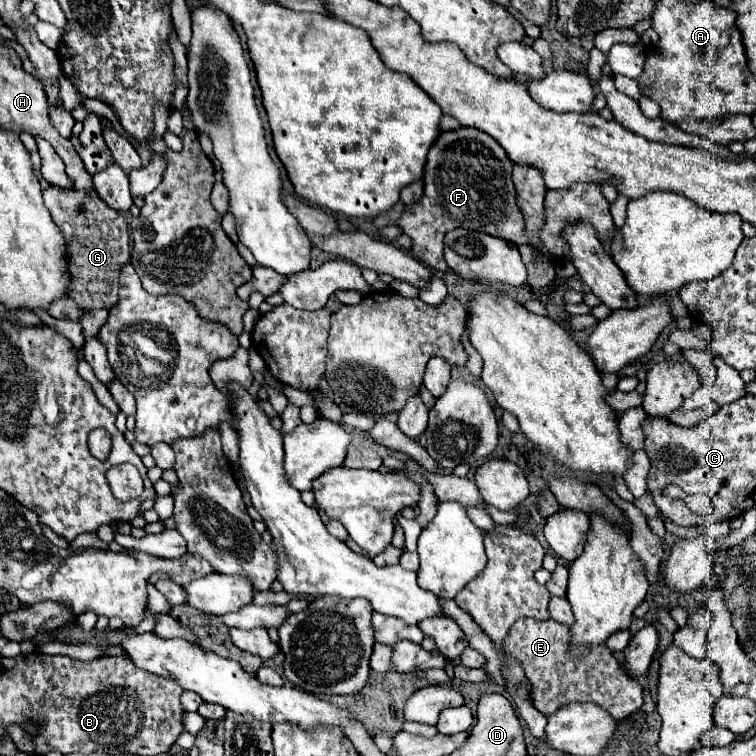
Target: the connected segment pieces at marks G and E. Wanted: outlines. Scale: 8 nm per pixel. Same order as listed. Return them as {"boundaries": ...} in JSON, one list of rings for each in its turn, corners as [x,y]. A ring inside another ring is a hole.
{"boundaries":[[[[50,186],[44,190],[46,208],[52,214],[52,220],[62,230],[66,238],[66,268],[68,268],[68,288],[66,296],[70,296],[82,310],[94,308],[114,308],[118,304],[118,276],[122,266],[130,264],[130,230],[124,216],[112,208],[108,208],[98,196],[88,196],[84,192]]],[[[520,618],[508,632],[506,636],[506,652],[512,654],[514,658],[518,658],[524,666],[526,678],[532,684],[532,700],[534,706],[544,714],[550,716],[552,712],[556,712],[558,708],[570,704],[570,702],[594,702],[596,706],[600,706],[602,710],[606,710],[614,720],[624,720],[626,716],[632,716],[634,712],[638,712],[638,708],[642,706],[642,686],[626,672],[626,668],[616,660],[616,656],[604,646],[596,646],[592,648],[592,652],[588,654],[586,660],[572,660],[566,650],[568,650],[568,626],[558,624],[554,620],[532,620],[532,618]]]]}

